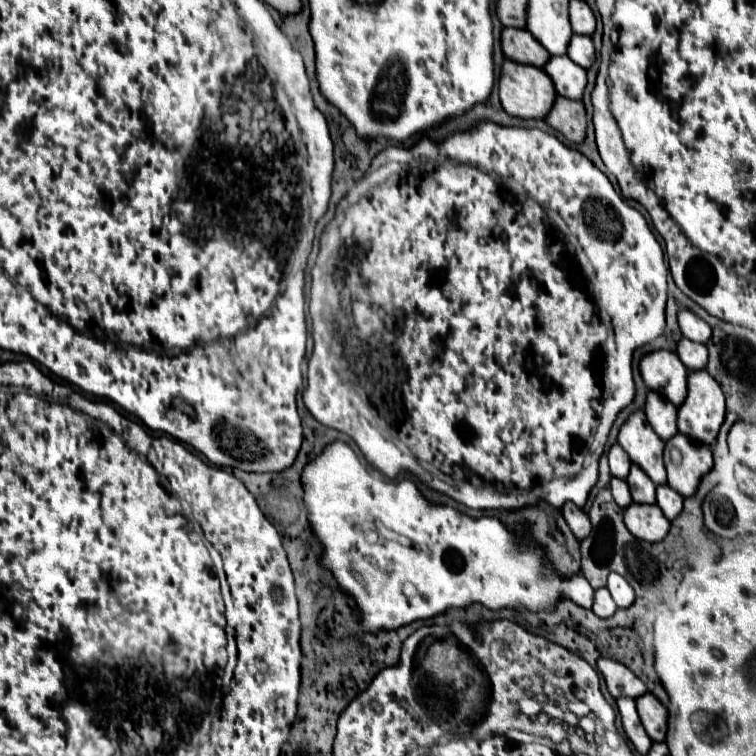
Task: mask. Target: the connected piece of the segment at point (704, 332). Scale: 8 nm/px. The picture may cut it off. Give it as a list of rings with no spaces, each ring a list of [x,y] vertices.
[[[682,309],[682,311],[680,311],[678,321],[680,321],[680,329],[682,329],[684,337],[690,339],[690,341],[698,341],[698,343],[704,343],[704,345],[706,345],[706,341],[712,337],[712,331],[710,331],[708,323],[702,321],[702,319],[698,319],[698,317],[696,317],[692,311],[688,311],[688,309]]]

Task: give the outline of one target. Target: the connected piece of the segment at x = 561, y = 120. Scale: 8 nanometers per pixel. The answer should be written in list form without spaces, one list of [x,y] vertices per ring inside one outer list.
[[[556,97],[544,121],[556,131],[560,131],[568,141],[582,143],[584,133],[586,133],[586,111],[584,111],[582,101],[570,101],[566,97]]]

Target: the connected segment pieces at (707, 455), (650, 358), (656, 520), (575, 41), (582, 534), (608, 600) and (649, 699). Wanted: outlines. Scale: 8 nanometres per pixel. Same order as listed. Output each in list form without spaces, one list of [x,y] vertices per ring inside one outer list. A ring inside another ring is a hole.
[[[680,433],[666,441],[664,465],[668,471],[668,485],[682,497],[692,497],[700,485],[700,479],[712,469],[712,449],[708,445],[696,445]]]
[[[654,351],[642,357],[640,373],[650,391],[660,393],[674,407],[680,407],[686,399],[688,369],[678,361],[676,353]]]
[[[632,503],[624,511],[624,523],[636,539],[642,539],[648,543],[662,541],[670,531],[670,523],[666,521],[666,517],[662,517],[662,511],[658,509],[658,505]]]
[[[572,35],[570,43],[568,43],[568,53],[566,53],[576,65],[588,69],[594,59],[596,59],[596,53],[594,53],[594,43],[588,35]]]
[[[566,503],[564,509],[562,509],[562,515],[564,515],[564,519],[566,519],[570,531],[574,533],[574,537],[578,537],[578,541],[582,541],[582,539],[586,539],[586,537],[590,535],[590,529],[592,529],[590,519],[588,519],[588,515],[586,515],[582,509],[578,509],[574,503]]]
[[[602,587],[602,589],[598,589],[598,591],[594,593],[592,611],[594,611],[598,617],[602,617],[602,619],[612,617],[616,609],[618,609],[618,607],[616,607],[616,603],[614,603],[614,599],[612,599],[612,595],[608,593],[606,587]]]
[[[644,693],[636,699],[638,715],[642,719],[642,725],[652,741],[664,741],[666,737],[666,723],[668,723],[668,711],[666,707],[652,695]]]

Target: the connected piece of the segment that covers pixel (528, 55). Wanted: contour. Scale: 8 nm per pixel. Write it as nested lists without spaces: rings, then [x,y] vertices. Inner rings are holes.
[[[502,29],[502,51],[510,61],[544,67],[550,55],[526,29]]]

